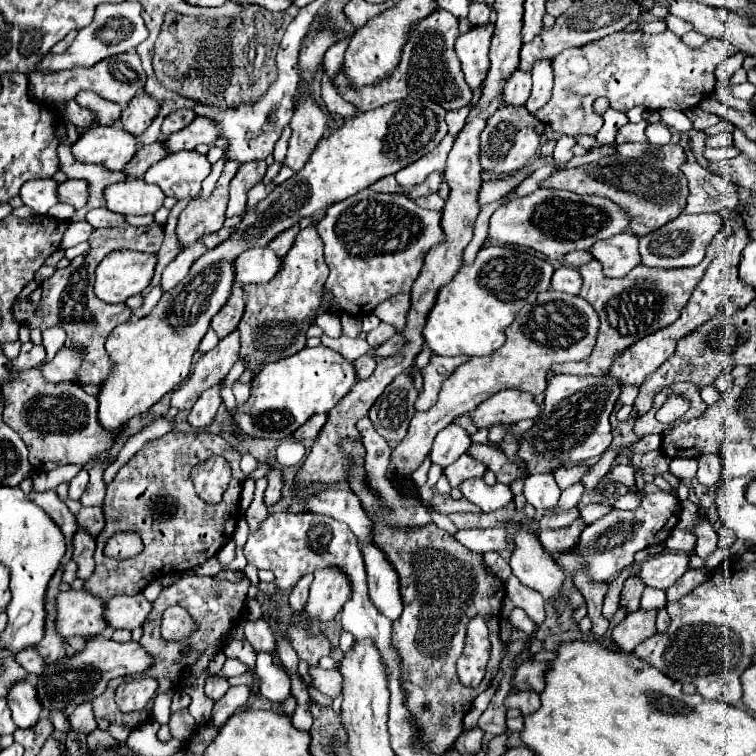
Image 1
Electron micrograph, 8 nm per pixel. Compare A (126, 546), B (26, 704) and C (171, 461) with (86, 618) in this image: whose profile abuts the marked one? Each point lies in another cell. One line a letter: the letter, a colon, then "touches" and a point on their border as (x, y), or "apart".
A: apart
B: apart
C: touches (93, 595)

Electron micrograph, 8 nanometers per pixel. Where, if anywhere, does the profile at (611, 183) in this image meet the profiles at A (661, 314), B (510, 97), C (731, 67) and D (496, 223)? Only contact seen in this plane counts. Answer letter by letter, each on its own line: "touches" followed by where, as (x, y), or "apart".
A: apart
B: apart
C: apart
D: touches (592, 195)

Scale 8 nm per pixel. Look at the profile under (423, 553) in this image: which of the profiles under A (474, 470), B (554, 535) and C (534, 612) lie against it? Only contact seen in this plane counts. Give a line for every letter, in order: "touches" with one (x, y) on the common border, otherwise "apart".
A: apart
B: apart
C: touches (504, 589)

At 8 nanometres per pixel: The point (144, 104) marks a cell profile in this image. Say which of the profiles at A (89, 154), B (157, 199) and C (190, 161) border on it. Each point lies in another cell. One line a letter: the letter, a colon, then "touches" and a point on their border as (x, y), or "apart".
A: touches (127, 131)
B: apart
C: apart

